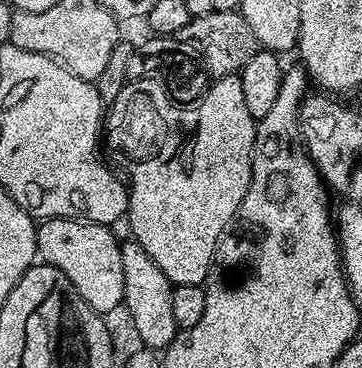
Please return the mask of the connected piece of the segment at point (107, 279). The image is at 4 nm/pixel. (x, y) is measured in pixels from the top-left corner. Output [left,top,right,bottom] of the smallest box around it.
[36,216,124,314]

